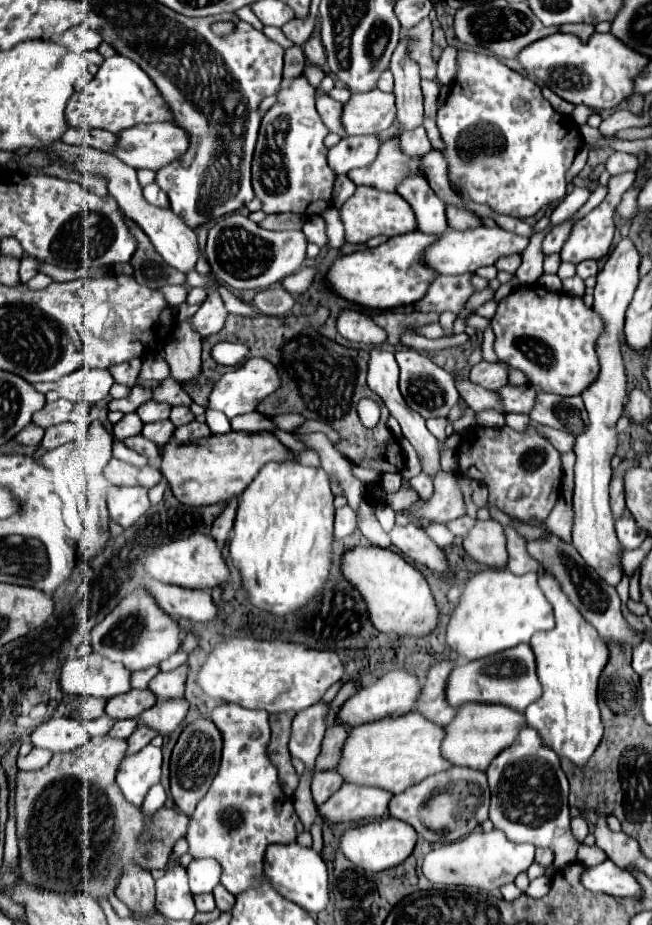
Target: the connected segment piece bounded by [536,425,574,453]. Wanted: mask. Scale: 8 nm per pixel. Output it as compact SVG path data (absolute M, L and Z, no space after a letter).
M536 425L538 431L546 433L546 437L554 443L554 447L562 453L568 453L574 449L574 435L572 433L562 433L562 431L556 431L556 429L550 429L550 427L544 427L544 425Z

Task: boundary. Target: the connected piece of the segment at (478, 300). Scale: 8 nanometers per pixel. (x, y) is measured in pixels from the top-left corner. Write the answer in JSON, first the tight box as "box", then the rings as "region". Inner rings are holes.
{"box":[457,287,495,318],"region":[[[489,287],[480,292],[474,293],[468,300],[461,314],[457,315],[457,318],[467,317],[472,311],[478,309],[482,304],[491,300],[494,297],[494,294],[495,292],[492,291]]]}

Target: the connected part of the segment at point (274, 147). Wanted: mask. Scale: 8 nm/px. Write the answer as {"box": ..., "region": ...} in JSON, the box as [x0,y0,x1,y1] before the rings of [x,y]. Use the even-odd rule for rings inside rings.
{"box":[252,75,336,217],"region":[[[300,75],[290,87],[280,89],[276,103],[262,117],[252,161],[252,187],[256,197],[262,201],[264,213],[296,213],[314,217],[322,215],[332,203],[336,175],[326,163],[328,149],[322,143],[330,131],[318,117],[314,93],[314,87],[304,75]]]}

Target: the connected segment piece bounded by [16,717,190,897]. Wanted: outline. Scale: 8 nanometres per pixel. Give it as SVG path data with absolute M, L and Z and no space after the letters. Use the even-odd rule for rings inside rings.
M52 717L38 725L30 739L34 747L58 755L40 771L18 771L16 827L20 875L24 881L54 891L84 891L90 897L108 897L116 889L122 863L134 859L148 871L166 867L174 843L186 835L190 817L162 807L154 815L152 841L148 845L138 843L138 835L144 829L144 815L124 799L116 785L122 751L110 755L108 733L91 737L80 719Z

